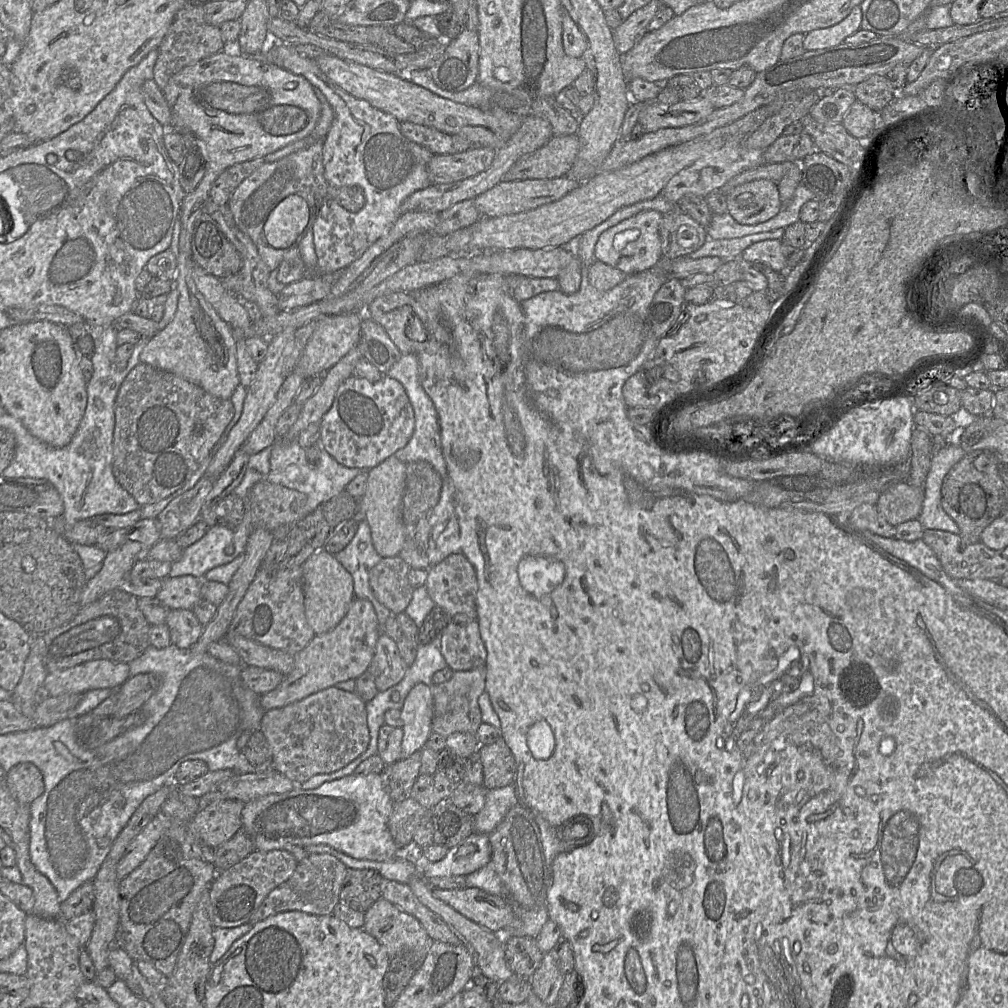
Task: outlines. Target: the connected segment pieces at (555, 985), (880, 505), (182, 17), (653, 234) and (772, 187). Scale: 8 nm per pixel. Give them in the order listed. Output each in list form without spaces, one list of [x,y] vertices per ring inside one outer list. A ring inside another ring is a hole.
[[[556,951],[543,955],[540,966],[530,978],[531,989],[546,1005],[557,1005],[565,975],[560,971]]]
[[[907,481],[889,485],[879,496],[876,507],[889,524],[897,525],[917,519],[924,500],[924,488]]]
[[[187,1],[175,14],[166,35],[157,47],[158,57],[153,69],[153,78],[157,86],[163,90],[172,75],[224,49],[225,43],[220,27],[206,21],[204,3]]]
[[[656,210],[641,211],[603,231],[595,246],[595,260],[616,268],[627,275],[640,273],[654,267],[663,257],[659,234],[662,217],[663,214]]]
[[[754,180],[735,187],[727,196],[727,209],[740,224],[756,225],[775,217],[782,202],[775,182]]]

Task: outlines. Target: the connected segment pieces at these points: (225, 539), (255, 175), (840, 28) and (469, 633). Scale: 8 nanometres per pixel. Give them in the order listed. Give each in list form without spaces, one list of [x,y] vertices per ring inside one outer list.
[[[247,468],[241,483],[233,490],[233,493],[243,501],[244,505],[244,517],[241,523],[233,529],[222,525],[214,525],[209,528],[200,540],[183,550],[182,557],[178,561],[172,563],[168,577],[192,575],[202,579],[205,573],[210,569],[227,564],[244,553],[248,537],[253,530],[248,493],[249,490],[263,478],[264,476],[258,471]]]
[[[316,140],[307,147],[293,152],[279,160],[264,162],[240,183],[228,200],[227,206],[233,214],[236,224],[251,238],[260,257],[266,263],[270,271],[279,266],[287,250],[280,250],[272,247],[265,238],[263,228],[270,212],[284,198],[291,194],[295,194],[305,200],[309,210],[309,220],[303,235],[311,229],[318,210],[322,206],[324,200],[331,199],[351,212],[359,211],[365,204],[365,195],[360,187],[336,187],[327,182],[324,176],[323,147],[324,140]]]
[[[860,5],[855,6],[841,22],[804,34],[803,48],[806,51],[835,47],[861,29],[862,13]]]
[[[450,621],[440,635],[441,654],[453,671],[485,666],[487,651],[477,621],[457,624]]]

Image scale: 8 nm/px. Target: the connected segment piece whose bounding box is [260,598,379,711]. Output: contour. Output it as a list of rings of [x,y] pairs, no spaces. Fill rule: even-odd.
[[[354,598],[344,618],[330,631],[315,635],[305,648],[294,654],[292,671],[273,690],[261,695],[265,711],[281,708],[339,682],[357,679],[367,671],[379,637],[379,623],[372,603]]]

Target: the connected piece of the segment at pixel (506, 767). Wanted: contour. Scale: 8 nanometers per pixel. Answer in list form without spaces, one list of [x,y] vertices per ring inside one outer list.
[[[501,736],[493,744],[480,745],[478,753],[483,766],[483,786],[487,790],[514,784],[515,758]]]

